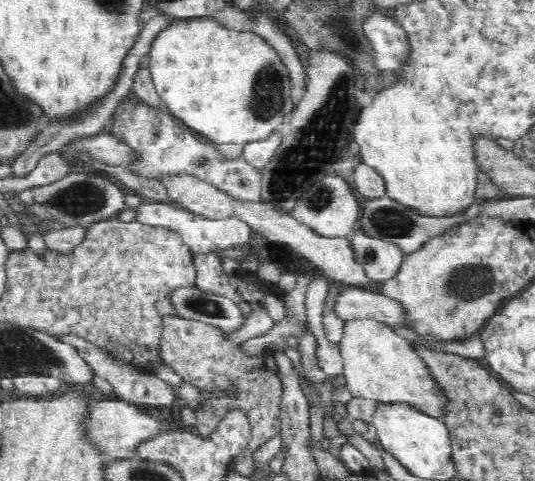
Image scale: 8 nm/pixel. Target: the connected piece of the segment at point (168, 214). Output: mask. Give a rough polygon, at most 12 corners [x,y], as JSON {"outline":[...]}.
{"outline":[[172,203],[135,207],[135,222],[179,233],[195,255],[247,245],[239,219],[215,220]]}

